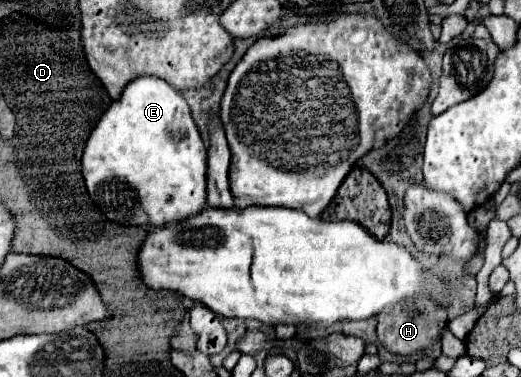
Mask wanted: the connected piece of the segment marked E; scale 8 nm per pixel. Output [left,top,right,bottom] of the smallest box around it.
[81,75,207,225]

